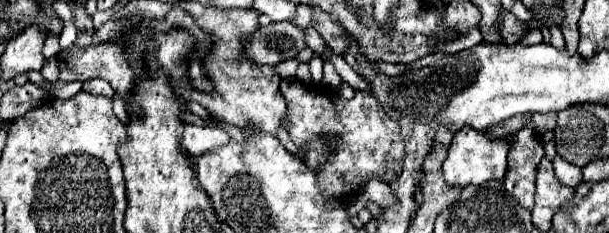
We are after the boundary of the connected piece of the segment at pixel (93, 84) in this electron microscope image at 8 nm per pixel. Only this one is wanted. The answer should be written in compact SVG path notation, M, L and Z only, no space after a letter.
M93 79L93 81L85 81L83 83L83 91L91 93L91 95L103 95L107 99L113 99L113 89L109 87L109 83L101 81L101 79Z

